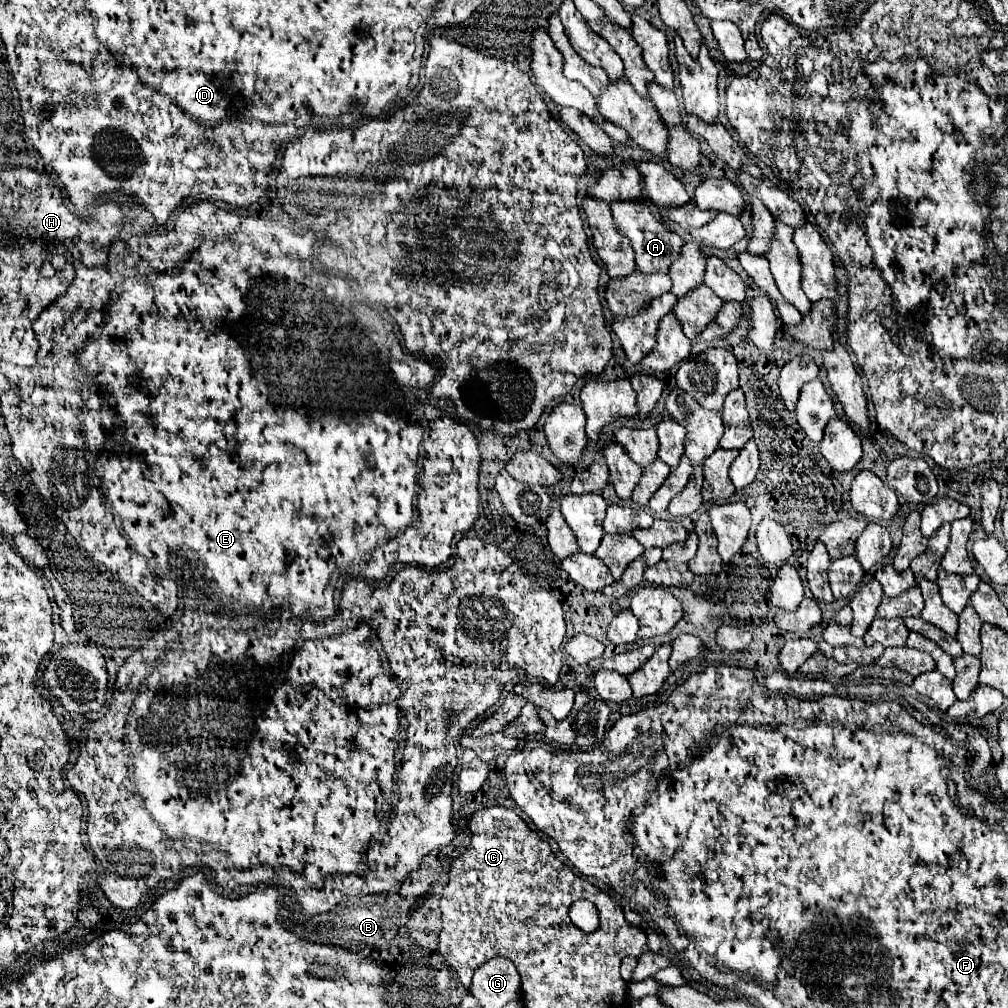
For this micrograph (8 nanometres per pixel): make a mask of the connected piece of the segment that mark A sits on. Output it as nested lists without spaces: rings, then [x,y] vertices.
[[[619,201],[611,205],[613,211],[613,219],[617,229],[629,237],[633,249],[635,249],[635,259],[637,259],[637,267],[641,273],[667,273],[669,265],[673,265],[673,261],[679,257],[685,241],[677,235],[671,233],[667,229],[665,223],[661,223],[659,217],[655,217],[651,213],[651,209],[645,205],[645,201]]]

